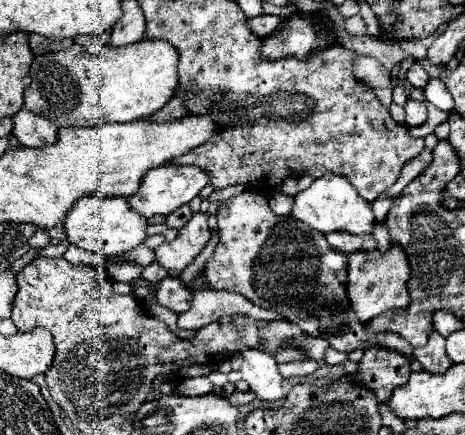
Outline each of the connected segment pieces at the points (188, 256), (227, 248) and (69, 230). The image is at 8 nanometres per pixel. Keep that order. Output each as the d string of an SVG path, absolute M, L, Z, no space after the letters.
M198 212L192 220L178 232L176 240L170 244L160 244L154 248L156 262L168 270L170 276L180 276L186 266L194 262L194 258L202 252L202 248L210 240L208 216Z
M244 190L222 202L216 218L220 240L206 264L210 288L238 292L260 308L278 312L306 334L328 340L330 346L340 352L380 346L396 350L406 358L414 356L414 348L402 336L384 332L376 338L374 334L364 332L366 324L356 324L356 314L348 308L344 288L348 278L348 256L344 256L344 252L332 252L326 238L306 224L300 224L300 220L276 216L268 206L266 194Z
M82 196L64 216L64 232L66 240L82 250L116 256L124 254L146 238L148 222L144 216L136 216L132 208L128 208L126 198L96 198L96 196Z

